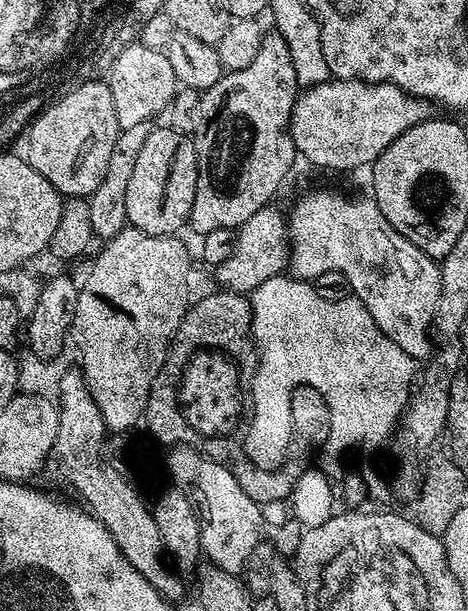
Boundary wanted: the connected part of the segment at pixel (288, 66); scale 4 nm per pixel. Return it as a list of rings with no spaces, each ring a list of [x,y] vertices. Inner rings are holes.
[[[275,31],[265,32],[262,39],[262,47],[258,47],[258,55],[250,63],[250,67],[242,67],[242,71],[234,71],[233,73],[225,72],[220,81],[214,83],[214,87],[206,90],[206,97],[209,102],[224,102],[221,103],[220,110],[213,117],[211,114],[210,120],[205,124],[199,136],[195,138],[196,158],[198,159],[198,187],[194,191],[194,207],[192,208],[192,216],[190,218],[190,229],[193,229],[197,235],[218,231],[219,229],[239,230],[240,226],[246,223],[246,219],[250,219],[250,215],[254,215],[259,209],[265,208],[271,202],[268,200],[279,191],[280,184],[287,179],[288,172],[292,169],[292,164],[298,161],[294,139],[291,138],[291,111],[297,96],[298,86],[296,76],[294,75],[294,63],[290,60],[290,47],[286,47],[286,39],[282,39],[282,35]]]

